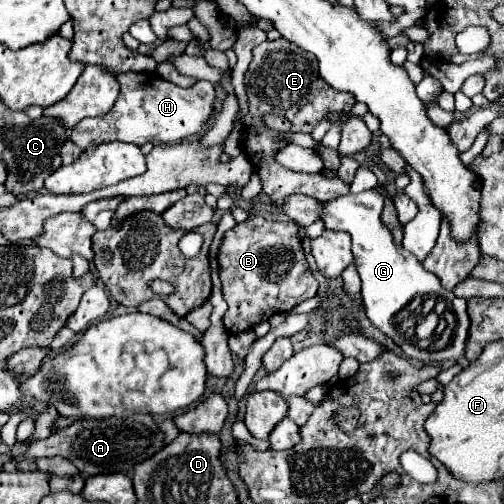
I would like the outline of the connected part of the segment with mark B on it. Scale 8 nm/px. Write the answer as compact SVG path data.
M251 214L245 222L225 232L217 262L223 298L229 304L223 324L233 334L251 330L273 314L289 312L317 294L317 280L305 260L299 226L295 222L269 222L259 214Z

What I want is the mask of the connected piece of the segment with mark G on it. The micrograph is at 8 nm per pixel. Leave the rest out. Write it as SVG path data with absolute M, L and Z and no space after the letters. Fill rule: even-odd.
M367 190L361 194L345 194L335 200L323 202L321 204L321 222L325 224L327 230L345 230L351 234L353 242L353 258L355 258L355 268L361 278L361 298L365 304L365 314L369 322L379 328L385 336L389 336L409 358L415 358L419 362L443 362L443 360L457 360L461 366L467 366L463 356L465 340L467 340L467 330L469 330L469 316L467 316L467 302L457 298L453 292L445 292L441 288L441 282L437 276L431 272L425 272L421 268L419 260L407 252L405 248L397 248L393 242L393 236L389 228L381 220L383 212L383 200L377 190ZM419 294L439 294L449 302L449 310L457 316L457 328L455 328L455 340L443 352L429 352L429 350L419 350L413 346L405 336L397 334L397 322L395 316Z

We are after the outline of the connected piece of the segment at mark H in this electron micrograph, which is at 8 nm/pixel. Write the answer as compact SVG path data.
M119 72L117 82L119 98L115 100L113 110L105 116L85 118L73 126L71 140L79 148L87 150L113 140L137 146L143 146L145 142L175 144L205 132L215 104L215 88L211 82L197 82L191 88L179 88L149 72Z

